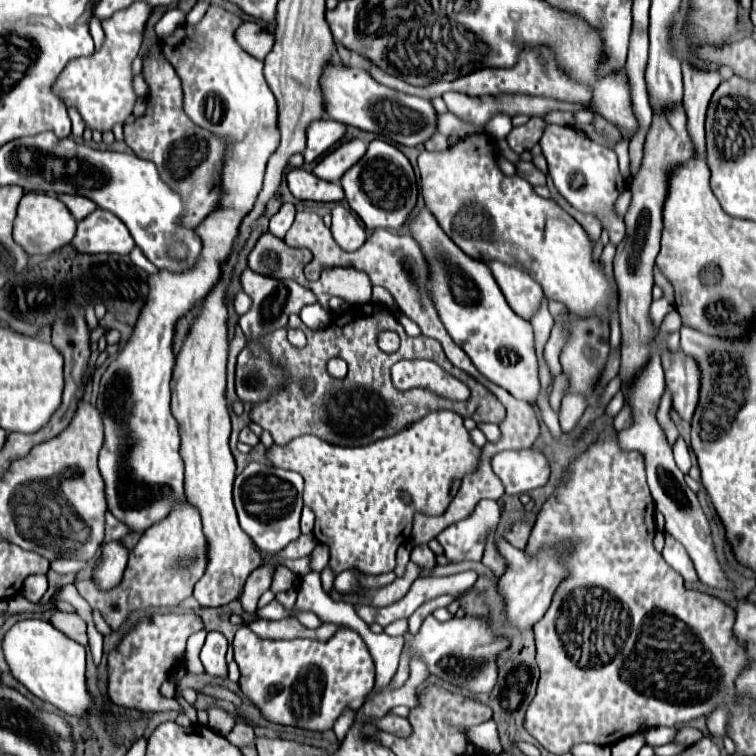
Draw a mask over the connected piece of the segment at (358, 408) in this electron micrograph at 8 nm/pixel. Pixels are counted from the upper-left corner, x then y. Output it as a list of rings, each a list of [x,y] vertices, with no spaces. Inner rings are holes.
[[[363,304],[363,306],[351,306],[347,312],[339,314],[333,324],[325,330],[311,330],[307,328],[301,318],[291,316],[289,324],[281,330],[275,330],[275,334],[269,336],[261,336],[255,340],[259,346],[263,346],[273,360],[283,364],[283,370],[287,372],[287,376],[291,376],[291,384],[287,384],[287,388],[279,388],[279,392],[275,392],[273,400],[265,400],[259,404],[253,404],[251,408],[251,422],[259,424],[263,430],[269,430],[273,436],[273,442],[277,446],[285,446],[289,444],[293,438],[303,436],[303,434],[313,434],[329,444],[337,444],[337,446],[357,446],[357,444],[367,444],[371,440],[379,440],[379,438],[387,438],[397,434],[399,430],[403,430],[405,426],[421,420],[427,412],[431,410],[455,410],[459,416],[463,418],[473,418],[477,424],[479,422],[493,422],[499,424],[505,418],[505,408],[503,404],[483,386],[479,384],[473,376],[467,376],[463,370],[455,368],[441,344],[433,338],[427,336],[417,336],[411,338],[403,332],[403,328],[399,328],[399,322],[395,320],[395,316],[381,304]],[[289,328],[301,328],[307,336],[307,346],[305,348],[293,348],[287,342],[287,330]],[[381,330],[395,330],[401,338],[401,348],[395,354],[385,354],[379,350],[377,346],[377,334]],[[339,356],[349,364],[349,372],[343,380],[335,380],[327,374],[327,360]],[[417,358],[427,358],[437,362],[439,366],[443,366],[449,374],[453,374],[455,378],[459,378],[461,382],[465,382],[471,390],[469,400],[465,402],[447,402],[427,390],[407,390],[407,392],[399,392],[393,388],[393,384],[389,384],[389,370],[397,360],[417,360]],[[311,376],[315,380],[315,392],[311,396],[305,396],[301,390],[301,384],[297,382],[297,378],[305,378]]]

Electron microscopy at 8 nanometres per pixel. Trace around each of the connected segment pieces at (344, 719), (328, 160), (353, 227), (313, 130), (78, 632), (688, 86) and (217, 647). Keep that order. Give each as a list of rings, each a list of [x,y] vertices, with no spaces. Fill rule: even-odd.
[[[346,710],[335,722],[333,730],[340,742],[342,742],[353,724],[355,710]]]
[[[359,138],[343,142],[339,148],[329,152],[315,168],[313,174],[327,182],[339,182],[339,178],[365,154],[367,144]]]
[[[343,206],[333,208],[331,232],[333,232],[335,242],[343,250],[357,250],[367,240],[367,232],[361,226],[361,222],[357,220],[357,216],[351,210],[343,208]]]
[[[329,118],[315,120],[315,124],[311,124],[311,128],[307,128],[307,148],[303,152],[305,162],[309,164],[315,158],[319,158],[333,144],[337,144],[343,134],[345,134],[345,124],[329,120]]]
[[[53,612],[51,620],[49,620],[57,630],[61,630],[63,634],[67,634],[71,640],[87,646],[87,624],[85,620],[75,614],[75,612]]]
[[[683,64],[683,108],[687,114],[687,132],[695,144],[695,158],[705,158],[705,112],[707,104],[721,82],[719,72],[693,68],[691,64]]]
[[[207,632],[207,640],[201,650],[201,662],[209,676],[227,678],[225,652],[227,652],[227,638],[221,632]]]

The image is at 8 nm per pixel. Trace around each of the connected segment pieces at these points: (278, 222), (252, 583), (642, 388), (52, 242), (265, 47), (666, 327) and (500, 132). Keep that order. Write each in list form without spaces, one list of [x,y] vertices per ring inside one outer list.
[[[287,202],[287,204],[283,204],[279,208],[277,214],[271,216],[271,220],[269,220],[269,232],[273,232],[275,236],[283,238],[287,234],[287,230],[291,228],[293,220],[295,220],[295,206]]]
[[[263,562],[261,568],[257,568],[243,584],[243,592],[239,596],[239,602],[243,606],[245,612],[253,614],[257,610],[257,602],[261,598],[261,594],[269,588],[271,584],[271,574],[273,574],[273,564],[271,562]]]
[[[655,352],[651,356],[651,364],[647,364],[647,372],[639,376],[637,382],[631,382],[623,388],[625,400],[631,406],[631,426],[623,428],[617,436],[619,448],[621,450],[637,450],[645,458],[645,472],[647,472],[647,484],[651,488],[651,496],[655,500],[655,510],[665,516],[665,528],[671,532],[687,550],[689,558],[695,564],[697,576],[703,584],[715,586],[715,588],[731,588],[729,580],[725,578],[721,566],[717,564],[715,550],[713,550],[713,540],[709,534],[709,522],[699,506],[699,500],[695,492],[691,492],[683,480],[683,472],[677,468],[673,460],[671,446],[667,444],[665,432],[657,422],[657,408],[661,402],[665,390],[665,380],[663,380],[663,368],[661,368],[661,358]]]
[[[25,192],[17,208],[17,218],[13,224],[13,240],[27,252],[27,256],[51,254],[73,240],[75,228],[77,222],[71,218],[71,212],[63,206],[63,202],[43,192]]]
[[[245,20],[237,28],[235,38],[239,40],[243,50],[247,50],[251,56],[255,56],[259,60],[265,60],[265,56],[269,54],[269,50],[273,48],[273,42],[275,42],[275,36],[253,20]]]
[[[674,309],[665,316],[659,327],[659,330],[662,333],[670,333],[674,331],[679,331],[681,327],[681,317],[679,316],[679,313]]]
[[[497,114],[495,118],[491,118],[485,126],[487,134],[495,136],[495,138],[505,138],[509,132],[511,132],[511,118],[507,114]]]

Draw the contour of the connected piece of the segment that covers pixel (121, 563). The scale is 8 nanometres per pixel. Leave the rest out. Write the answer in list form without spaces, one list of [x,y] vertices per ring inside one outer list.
[[[109,542],[103,546],[103,552],[93,568],[93,580],[103,590],[115,588],[123,578],[123,568],[127,564],[127,550],[119,542]]]

